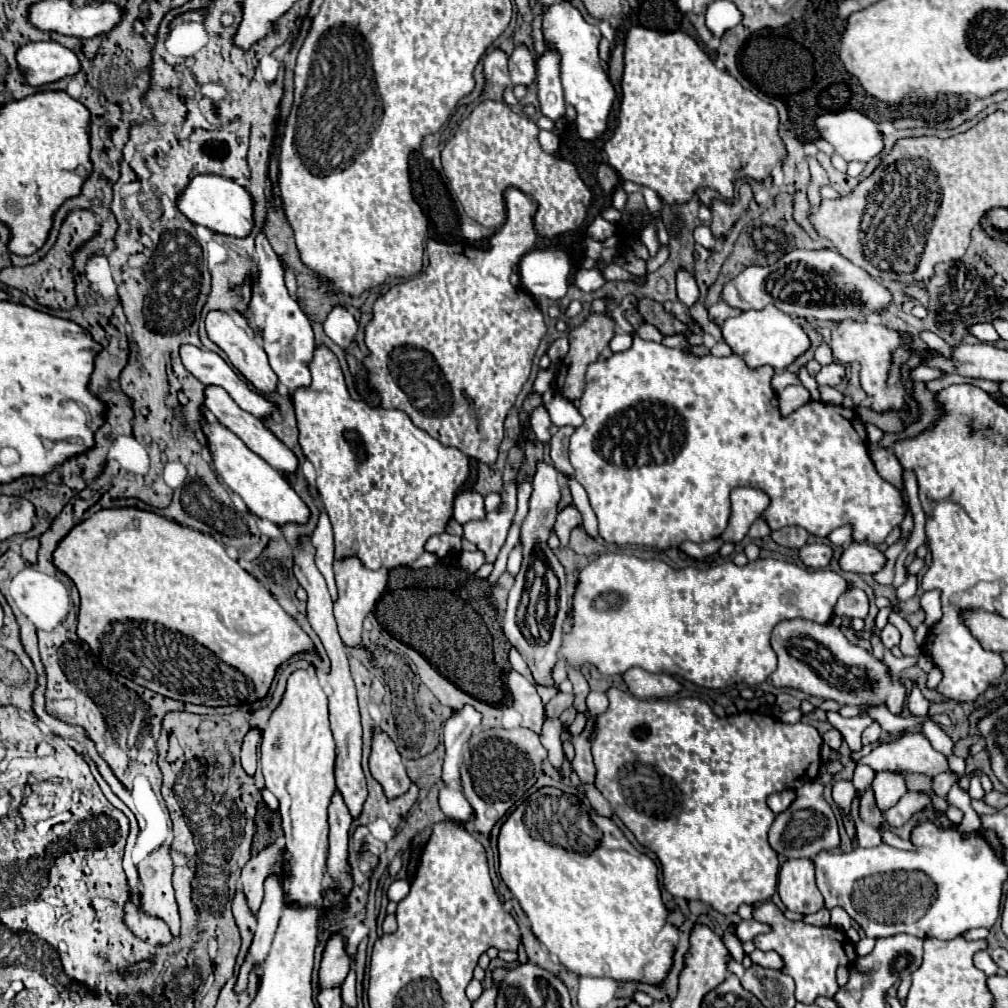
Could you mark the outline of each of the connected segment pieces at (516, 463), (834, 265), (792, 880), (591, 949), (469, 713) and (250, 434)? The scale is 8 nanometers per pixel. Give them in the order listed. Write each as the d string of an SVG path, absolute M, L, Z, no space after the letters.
M513 447L509 451L505 475L503 475L503 503L501 503L499 511L487 513L487 517L481 521L469 521L463 525L465 539L475 543L477 549L485 553L487 563L495 563L501 547L505 545L507 531L509 531L513 515L515 515L515 507L517 507L515 485L517 485L517 477L519 477L521 459L523 459L523 451Z
M793 249L785 253L775 265L751 265L741 271L723 287L721 299L741 311L775 305L787 315L805 319L863 321L869 313L879 313L887 305L889 293L861 267L853 265L833 249Z
M787 859L779 871L777 891L779 891L779 897L789 911L797 911L801 915L807 915L807 913L815 913L823 907L821 893L815 887L815 873L813 873L811 859Z
M523 805L515 807L501 825L497 837L499 873L525 911L535 937L549 949L549 953L553 953L571 973L579 977L613 977L643 983L657 983L665 979L665 973L673 961L673 943L665 941L665 945L655 945L655 937L667 921L667 909L661 901L657 865L645 853L637 851L609 817L599 813L591 815L591 821L595 827L599 827L603 837L591 851L579 853L567 851L559 845L549 845L531 835L523 825L523 809Z
M465 705L459 711L453 711L453 715L445 721L443 725L445 763L443 763L443 775L441 775L445 785L449 785L451 781L459 781L463 747L469 743L469 737L479 723L481 723L481 713L471 705Z
M205 385L205 389L203 389L203 397L205 397L205 407L227 427L227 429L231 429L253 453L257 453L259 457L263 457L271 467L275 467L275 469L279 469L283 475L287 475L287 473L293 473L295 469L297 469L297 459L295 459L295 455L293 455L293 451L291 449L287 449L281 441L277 441L275 439L275 435L263 425L263 421L261 419L257 419L257 417L253 417L251 413L247 413L247 411L243 411L221 387L217 387L217 385Z

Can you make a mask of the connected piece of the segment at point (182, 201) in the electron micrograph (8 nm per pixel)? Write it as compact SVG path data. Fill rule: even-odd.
M195 175L189 185L177 195L179 211L195 225L203 225L215 233L247 237L253 227L253 203L245 187L221 175Z

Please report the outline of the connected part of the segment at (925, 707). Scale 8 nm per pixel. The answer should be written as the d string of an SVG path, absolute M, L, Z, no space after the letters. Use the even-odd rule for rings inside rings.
M913 687L913 689L911 689L909 699L907 699L907 709L909 709L913 715L923 715L923 713L927 713L931 705L933 705L933 701L929 701L929 699L919 691L919 687Z

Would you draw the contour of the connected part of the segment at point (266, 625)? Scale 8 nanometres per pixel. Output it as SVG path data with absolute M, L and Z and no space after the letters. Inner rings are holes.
M117 507L117 509L101 509L101 511L93 513L89 519L73 525L71 531L57 543L57 547L53 551L53 565L61 573L65 573L75 583L75 587L79 589L81 605L79 605L79 617L77 617L77 637L83 643L87 643L91 651L95 651L93 655L97 655L101 665L109 671L115 671L115 673L121 673L123 677L129 677L137 685L165 697L171 697L171 699L185 697L187 703L203 703L203 705L211 705L211 707L253 703L255 699L263 699L267 695L269 685L273 681L273 675L285 659L289 659L291 655L295 655L299 651L307 651L307 649L313 647L311 639L297 625L297 621L271 597L271 593L265 587L261 587L257 583L255 577L251 577L243 567L237 565L235 559L231 559L225 553L225 547L221 543L217 543L215 539L211 539L211 537L207 537L207 535L203 535L195 529L189 529L189 527L183 527L175 521L169 521L169 519L165 519L165 517L161 517L153 511L145 511L145 509L139 509L139 507ZM109 617L151 619L153 623L151 621L115 621L115 623L127 623L129 627L113 627L111 625L111 635L107 635L107 633L103 635L103 627L107 627Z

